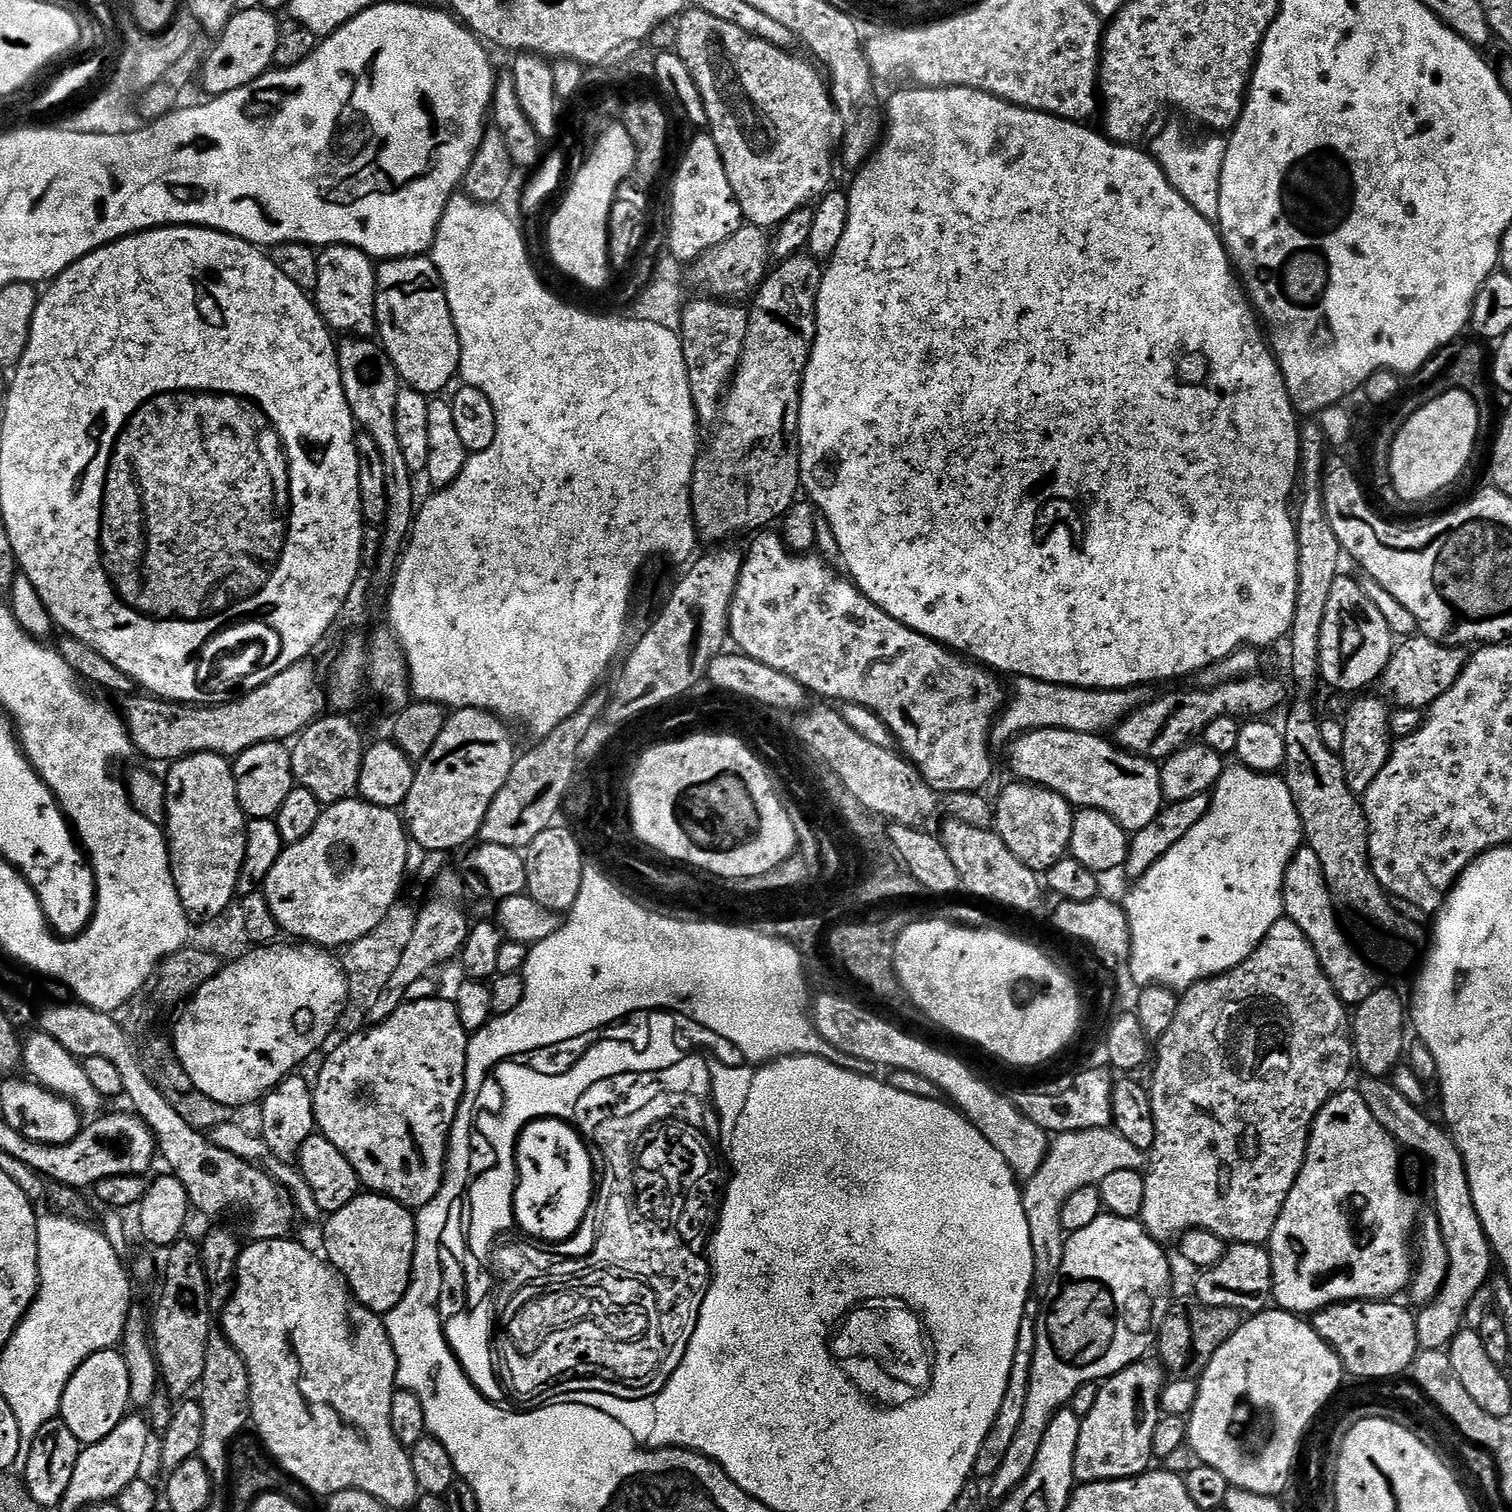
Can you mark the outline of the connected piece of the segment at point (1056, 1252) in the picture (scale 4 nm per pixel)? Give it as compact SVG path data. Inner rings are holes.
M1109 1127L1059 1133L1049 1143L1043 1164L1032 1178L1025 1181L1021 1191L1023 1209L1030 1224L1030 1242L1034 1246L1037 1273L1056 1274L1062 1266L1066 1233L1061 1214L1066 1199L1083 1186L1098 1186L1106 1176L1116 1171L1141 1171L1145 1164L1146 1154Z

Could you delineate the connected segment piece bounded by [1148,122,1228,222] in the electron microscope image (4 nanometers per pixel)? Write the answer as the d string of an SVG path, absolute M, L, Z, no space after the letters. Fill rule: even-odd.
M1170 122L1148 145L1149 155L1159 162L1167 180L1207 220L1217 221L1219 195L1221 194L1222 166L1225 165L1228 139L1222 134L1184 144L1184 130L1180 123Z

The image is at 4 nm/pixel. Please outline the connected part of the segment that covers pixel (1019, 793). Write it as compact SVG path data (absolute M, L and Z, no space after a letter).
M1011 782L1004 793L994 800L994 831L1006 842L1006 846L1026 867L1037 874L1047 873L1049 868L1069 855L1072 827L1075 822L1073 805L1058 793L1039 784Z

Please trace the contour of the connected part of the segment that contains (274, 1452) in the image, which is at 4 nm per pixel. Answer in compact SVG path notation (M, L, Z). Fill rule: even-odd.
M287 1238L282 1240L257 1240L255 1242L249 1243L247 1247L243 1249L240 1253L240 1259L237 1262L236 1271L238 1275L235 1278L236 1288L233 1296L229 1300L229 1304L225 1306L224 1313L222 1315L222 1327L225 1335L227 1336L229 1342L239 1351L241 1348L244 1348L242 1358L245 1360L245 1364L249 1370L249 1382L252 1387L252 1411L251 1411L251 1423L255 1426L258 1431L260 1431L259 1439L262 1441L263 1447L266 1449L269 1456L272 1457L273 1461L285 1473L288 1472L297 1480L300 1484L305 1484L312 1492L317 1492L318 1495L322 1498L329 1498L338 1491L354 1490L365 1491L366 1494L373 1495L374 1498L380 1500L385 1509L392 1510L392 1508L408 1508L410 1509L417 1503L417 1497L421 1495L420 1487L418 1482L414 1478L414 1466L412 1465L412 1458L409 1452L409 1449L406 1449L401 1446L398 1442L398 1438L394 1438L394 1430L390 1426L390 1406L392 1405L392 1396L398 1391L398 1385L396 1382L396 1355L394 1354L394 1346L390 1342L390 1334L388 1333L388 1325L379 1315L376 1315L373 1312L367 1310L360 1310L360 1313L356 1316L356 1325L352 1328L352 1320L348 1317L348 1300L350 1301L350 1292L346 1287L345 1281L341 1279L338 1275L335 1268L332 1267L331 1263L319 1260L314 1253L311 1252L308 1248L303 1248L300 1244L295 1244L295 1239Z

